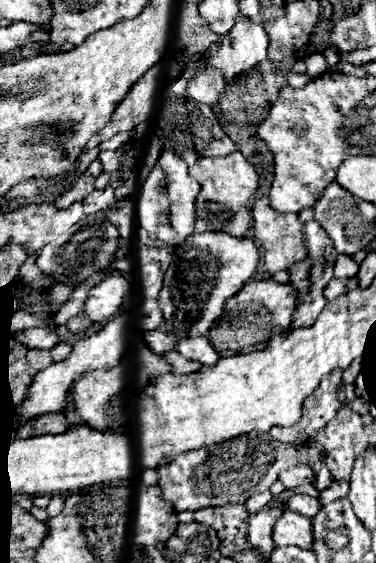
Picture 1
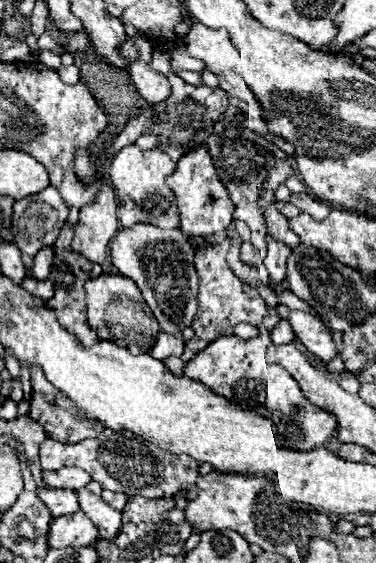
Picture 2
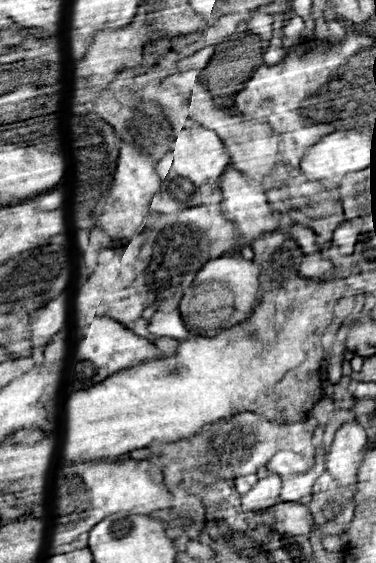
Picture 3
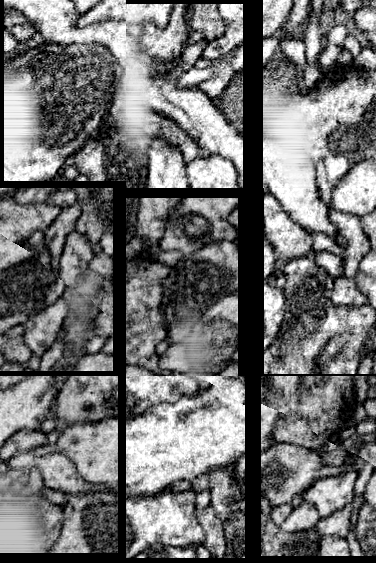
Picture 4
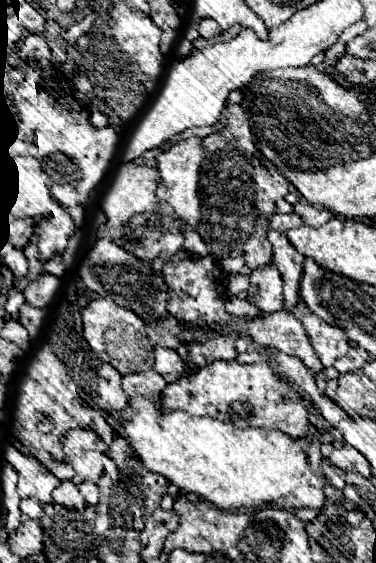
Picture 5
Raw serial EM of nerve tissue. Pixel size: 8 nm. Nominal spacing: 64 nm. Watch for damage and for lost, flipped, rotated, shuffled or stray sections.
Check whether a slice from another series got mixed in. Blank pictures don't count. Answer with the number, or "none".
none

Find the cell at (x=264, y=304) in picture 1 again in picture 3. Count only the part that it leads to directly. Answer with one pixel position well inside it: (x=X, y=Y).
(x=224, y=293)

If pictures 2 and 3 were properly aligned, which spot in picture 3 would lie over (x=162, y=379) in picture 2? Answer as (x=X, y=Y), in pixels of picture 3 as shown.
(x=180, y=361)

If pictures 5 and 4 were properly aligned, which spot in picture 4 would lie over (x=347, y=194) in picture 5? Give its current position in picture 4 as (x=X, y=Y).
(x=12, y=172)

